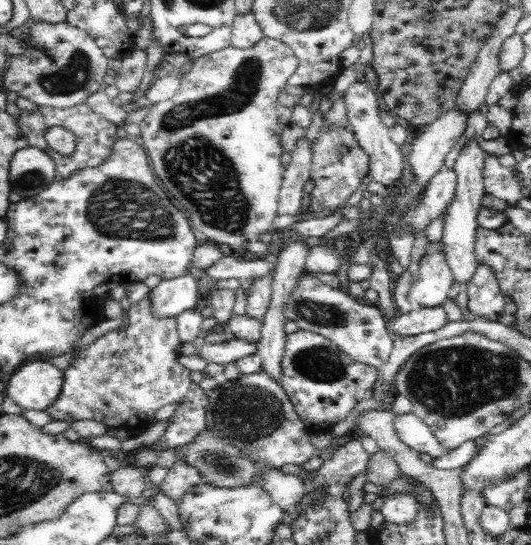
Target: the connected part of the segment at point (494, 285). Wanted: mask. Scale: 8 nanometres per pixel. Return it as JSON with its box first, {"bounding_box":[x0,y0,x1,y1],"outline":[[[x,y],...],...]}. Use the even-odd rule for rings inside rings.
{"bounding_box":[465,265,506,322],"outline":[[[478,265],[472,278],[465,284],[465,288],[468,295],[466,308],[472,314],[494,322],[500,320],[502,316],[506,317],[504,295],[491,266]]]}

